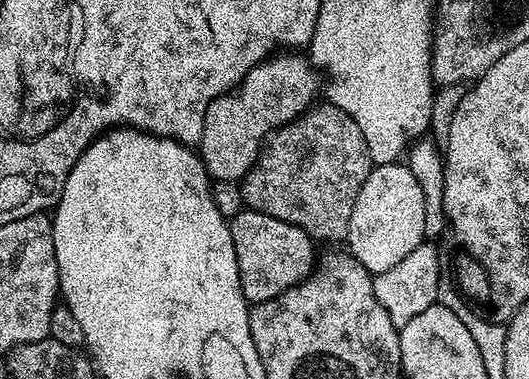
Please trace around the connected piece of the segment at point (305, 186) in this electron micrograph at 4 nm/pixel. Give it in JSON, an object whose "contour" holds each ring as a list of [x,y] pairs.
{"contour":[[[316,104],[267,139],[254,168],[241,180],[243,205],[248,210],[300,226],[312,240],[328,238],[331,242],[342,243],[349,232],[349,216],[353,216],[357,192],[361,192],[361,184],[365,184],[372,169],[365,136],[361,136],[361,128],[353,124],[353,116],[345,116],[341,108],[330,104]]]}

